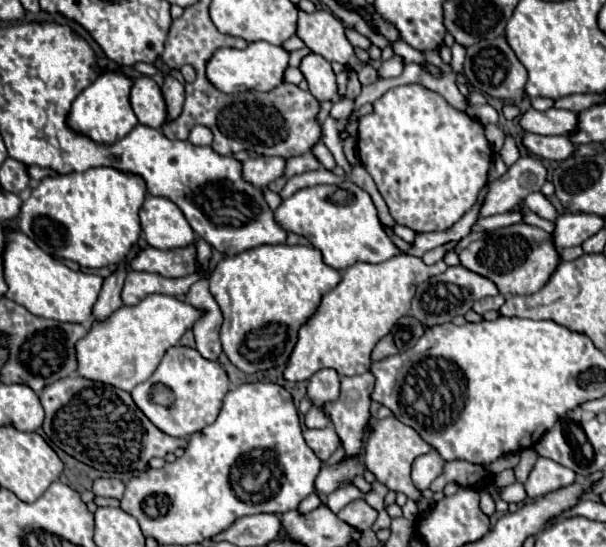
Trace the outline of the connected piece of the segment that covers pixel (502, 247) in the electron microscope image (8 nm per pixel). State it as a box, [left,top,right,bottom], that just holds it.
[458,223,560,295]

